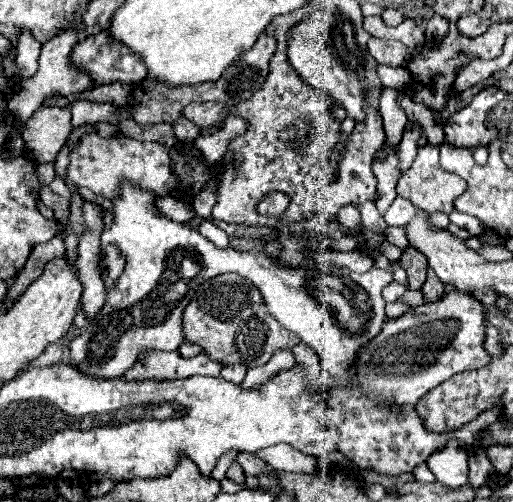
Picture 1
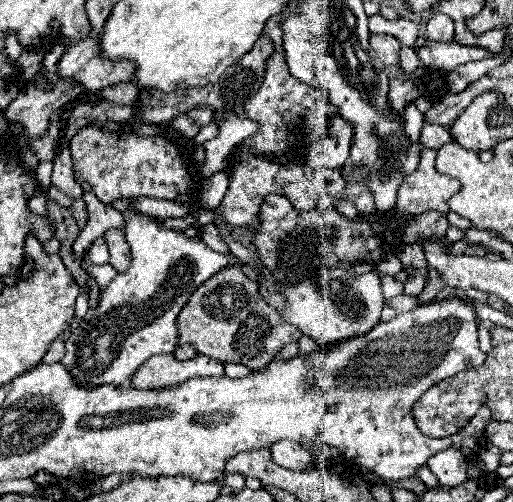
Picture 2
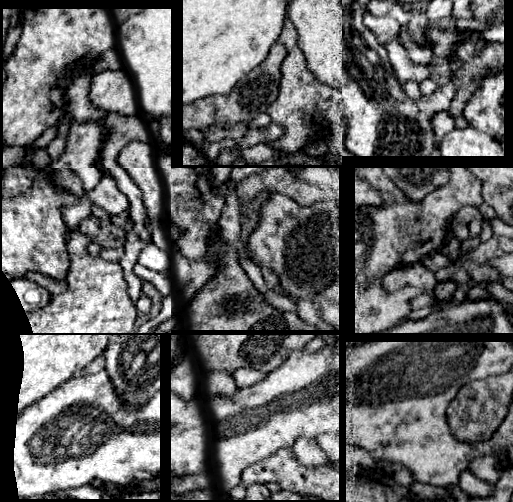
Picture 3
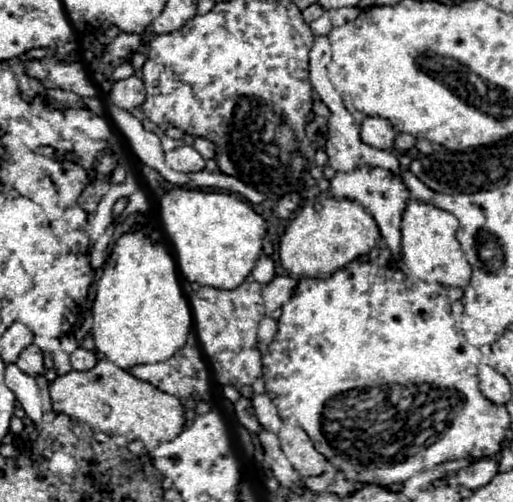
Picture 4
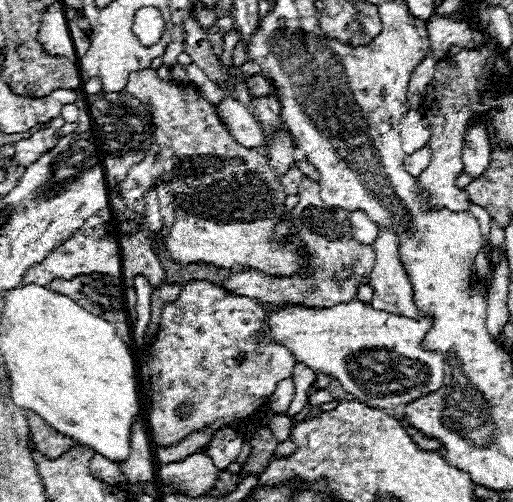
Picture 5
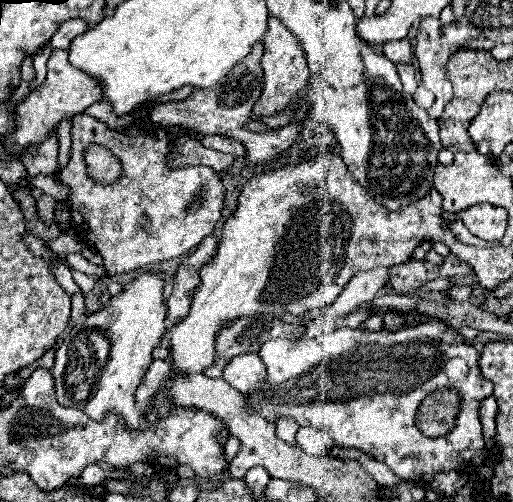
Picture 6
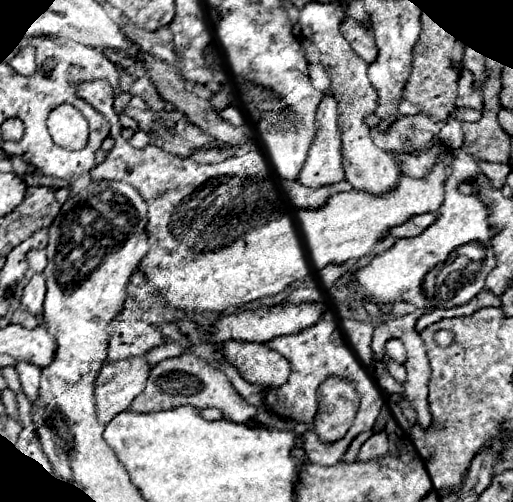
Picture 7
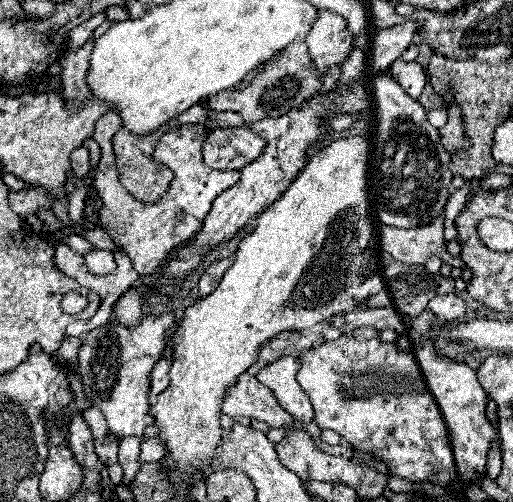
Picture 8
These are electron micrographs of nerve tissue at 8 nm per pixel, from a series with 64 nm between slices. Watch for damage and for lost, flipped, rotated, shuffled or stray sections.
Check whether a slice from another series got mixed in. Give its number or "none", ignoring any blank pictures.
4

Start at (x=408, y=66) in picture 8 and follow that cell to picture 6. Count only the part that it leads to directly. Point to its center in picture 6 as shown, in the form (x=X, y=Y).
(x=407, y=73)

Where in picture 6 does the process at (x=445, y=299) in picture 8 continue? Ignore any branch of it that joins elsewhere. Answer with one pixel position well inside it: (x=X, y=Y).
(x=460, y=294)

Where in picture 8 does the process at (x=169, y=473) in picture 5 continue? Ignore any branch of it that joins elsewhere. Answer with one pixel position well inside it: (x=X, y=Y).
(x=80, y=157)

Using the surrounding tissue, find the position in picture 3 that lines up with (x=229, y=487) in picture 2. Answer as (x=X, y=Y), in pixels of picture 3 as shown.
(x=246, y=495)

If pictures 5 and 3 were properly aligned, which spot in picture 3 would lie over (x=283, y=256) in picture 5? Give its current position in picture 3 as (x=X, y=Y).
(x=238, y=291)

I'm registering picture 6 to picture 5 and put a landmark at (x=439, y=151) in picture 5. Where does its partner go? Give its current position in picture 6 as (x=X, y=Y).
(x=291, y=462)

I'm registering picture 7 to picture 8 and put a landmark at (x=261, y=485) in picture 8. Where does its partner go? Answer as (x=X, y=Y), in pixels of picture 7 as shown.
(x=402, y=84)

